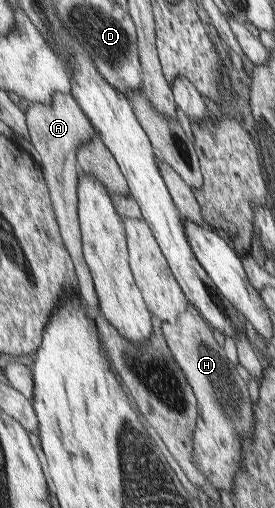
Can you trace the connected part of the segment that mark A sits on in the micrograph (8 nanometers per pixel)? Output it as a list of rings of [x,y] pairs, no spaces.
[[[56,92],[52,104],[29,103],[25,112],[29,126],[28,139],[33,144],[40,156],[42,172],[50,186],[50,196],[53,197],[54,208],[57,210],[58,224],[61,225],[62,236],[65,238],[66,248],[73,257],[77,266],[79,278],[78,292],[94,314],[102,313],[99,296],[95,287],[92,271],[84,256],[84,242],[82,242],[82,228],[80,224],[80,200],[78,200],[78,188],[80,188],[80,175],[78,174],[78,162],[76,152],[81,145],[92,139],[93,129],[90,118],[86,116],[82,107],[76,102],[74,95],[69,92]]]

